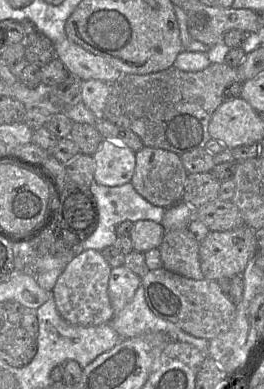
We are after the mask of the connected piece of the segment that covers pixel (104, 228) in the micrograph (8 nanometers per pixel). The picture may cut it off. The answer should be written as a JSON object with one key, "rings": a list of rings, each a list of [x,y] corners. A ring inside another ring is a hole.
{"rings":[[[129,182],[121,186],[102,186],[92,183],[89,190],[95,198],[98,209],[98,224],[94,232],[81,243],[81,250],[102,251],[113,246],[116,236],[116,227],[123,221],[136,222],[139,220],[152,220],[161,223],[166,209],[154,206],[140,196]]]}

